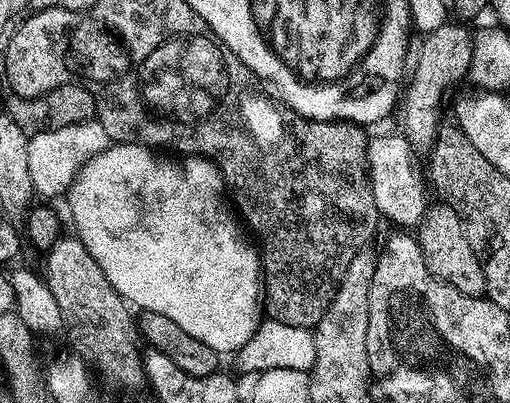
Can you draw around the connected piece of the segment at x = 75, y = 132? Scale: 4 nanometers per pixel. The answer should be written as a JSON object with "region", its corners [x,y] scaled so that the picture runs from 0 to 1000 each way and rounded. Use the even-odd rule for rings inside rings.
{"region":[[[184,293],[171,303],[155,303],[147,313],[124,313],[124,323],[92,323],[84,333],[57,340],[53,372],[53,414],[61,419],[65,474],[75,489],[112,486],[118,476],[133,479],[143,449],[151,444],[175,397],[184,397],[218,350],[210,325]]]}

